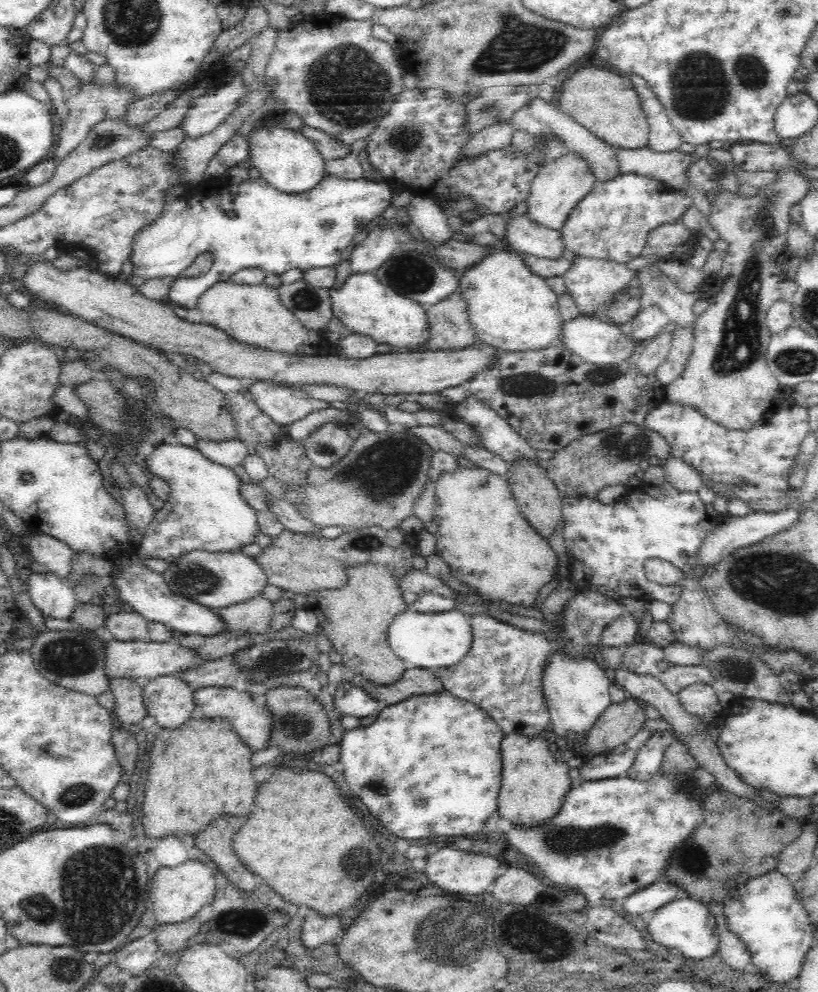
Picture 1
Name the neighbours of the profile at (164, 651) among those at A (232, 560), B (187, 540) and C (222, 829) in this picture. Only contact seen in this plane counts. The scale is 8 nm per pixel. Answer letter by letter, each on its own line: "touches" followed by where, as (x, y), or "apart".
A: apart
B: apart
C: apart

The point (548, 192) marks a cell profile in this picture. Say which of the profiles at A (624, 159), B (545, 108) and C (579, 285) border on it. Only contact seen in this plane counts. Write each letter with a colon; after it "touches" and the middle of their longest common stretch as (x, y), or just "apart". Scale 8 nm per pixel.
A: apart
B: touches (585, 162)
C: apart

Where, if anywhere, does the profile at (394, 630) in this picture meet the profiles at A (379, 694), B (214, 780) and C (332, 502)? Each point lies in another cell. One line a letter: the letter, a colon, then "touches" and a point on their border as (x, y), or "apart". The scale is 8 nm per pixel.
A: touches (419, 668)
B: apart
C: apart

